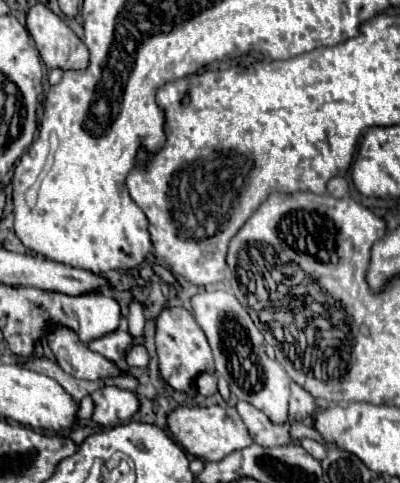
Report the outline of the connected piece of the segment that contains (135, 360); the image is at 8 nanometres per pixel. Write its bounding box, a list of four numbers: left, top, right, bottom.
[126,344,148,368]

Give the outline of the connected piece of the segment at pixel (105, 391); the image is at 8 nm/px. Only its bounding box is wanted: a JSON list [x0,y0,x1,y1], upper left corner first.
[92,386,140,426]

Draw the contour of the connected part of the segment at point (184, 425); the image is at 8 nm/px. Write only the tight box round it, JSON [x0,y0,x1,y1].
[166,406,252,462]

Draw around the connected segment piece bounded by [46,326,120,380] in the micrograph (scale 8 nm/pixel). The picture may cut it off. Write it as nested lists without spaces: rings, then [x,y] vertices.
[[[56,326],[54,330],[46,332],[46,340],[60,368],[72,374],[74,378],[98,380],[104,376],[120,374],[120,370],[112,362],[108,362],[104,356],[90,352],[86,344],[82,344],[76,332],[72,332],[70,328]]]

